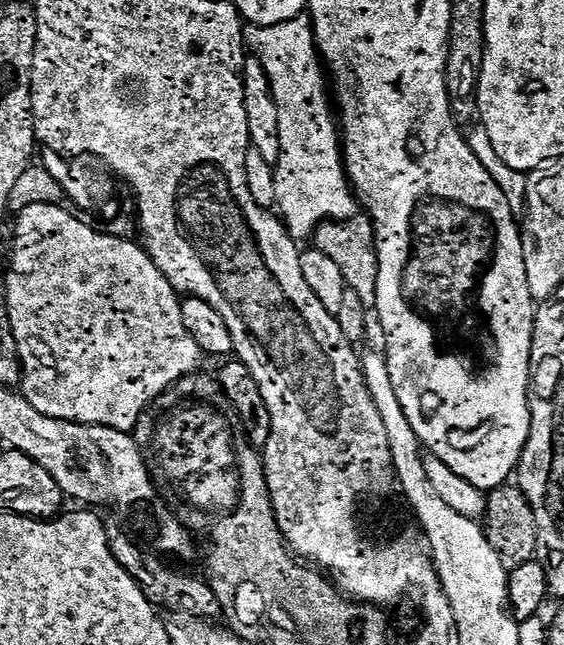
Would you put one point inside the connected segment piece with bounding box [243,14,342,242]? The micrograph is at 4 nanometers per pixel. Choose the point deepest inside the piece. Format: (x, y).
(300, 188)

